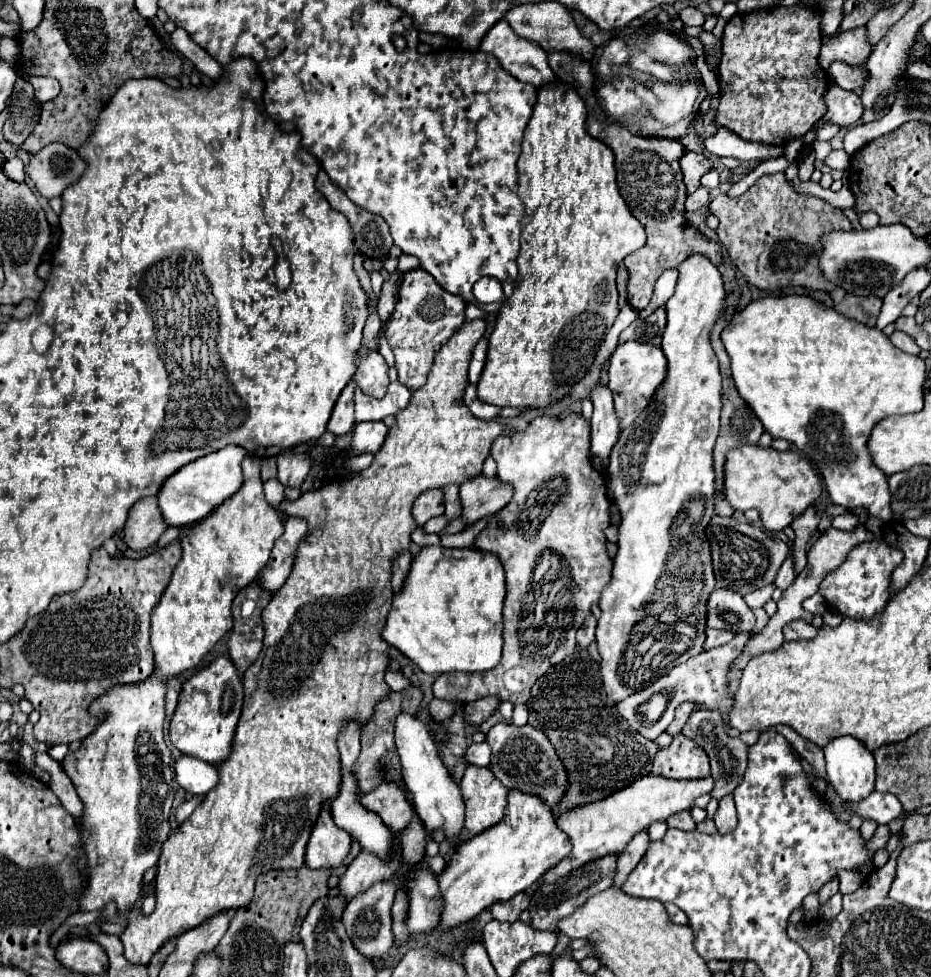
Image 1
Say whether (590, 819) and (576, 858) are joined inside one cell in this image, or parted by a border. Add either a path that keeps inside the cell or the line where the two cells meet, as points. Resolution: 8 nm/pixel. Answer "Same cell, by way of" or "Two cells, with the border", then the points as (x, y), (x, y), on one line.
Same cell, by way of (596, 826), (586, 842)

